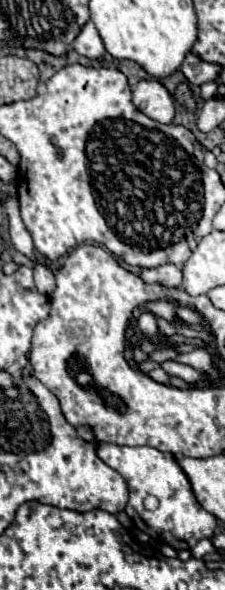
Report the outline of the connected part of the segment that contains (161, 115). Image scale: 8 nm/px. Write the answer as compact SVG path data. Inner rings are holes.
M140 80L132 90L134 106L146 116L170 124L174 118L174 98L158 80Z

